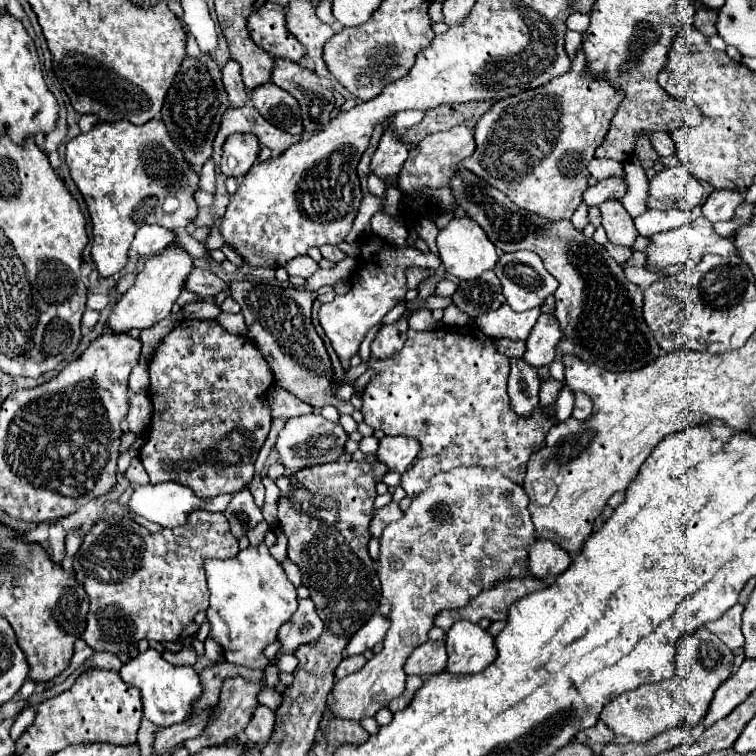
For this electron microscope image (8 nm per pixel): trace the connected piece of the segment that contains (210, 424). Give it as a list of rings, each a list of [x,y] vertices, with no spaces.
[[[182,319],[158,343],[148,363],[148,371],[154,413],[148,439],[140,449],[140,461],[150,483],[180,481],[182,485],[192,487],[202,499],[242,491],[252,481],[254,461],[272,423],[266,393],[274,385],[274,377],[262,353],[252,345],[252,341],[248,341],[248,337],[224,331],[218,321]]]

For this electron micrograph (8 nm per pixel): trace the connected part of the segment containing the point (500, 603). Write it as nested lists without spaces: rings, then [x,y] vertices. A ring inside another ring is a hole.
[[[530,575],[500,581],[492,589],[476,595],[466,607],[454,609],[454,611],[442,611],[436,617],[436,627],[442,627],[444,631],[448,631],[452,627],[452,623],[456,623],[460,619],[466,619],[472,623],[478,623],[482,617],[488,617],[490,621],[506,619],[508,609],[516,599],[520,599],[532,591],[540,591],[544,587],[546,587],[544,581],[534,579]]]

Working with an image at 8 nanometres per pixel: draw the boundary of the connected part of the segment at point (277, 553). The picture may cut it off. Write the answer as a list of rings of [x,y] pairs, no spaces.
[[[274,529],[274,533],[276,533],[276,545],[274,547],[270,547],[270,553],[272,553],[272,557],[278,561],[278,563],[284,563],[284,559],[286,559],[286,535],[280,531],[280,529]]]

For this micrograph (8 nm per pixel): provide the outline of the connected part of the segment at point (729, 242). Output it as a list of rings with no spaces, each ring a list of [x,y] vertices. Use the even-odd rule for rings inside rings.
[[[698,217],[684,223],[682,227],[656,233],[650,241],[652,243],[646,253],[648,265],[654,267],[686,263],[692,257],[692,251],[700,251],[696,257],[696,261],[700,261],[704,253],[730,255],[730,251],[736,249],[734,239],[724,239],[716,235],[712,223],[706,217]]]

